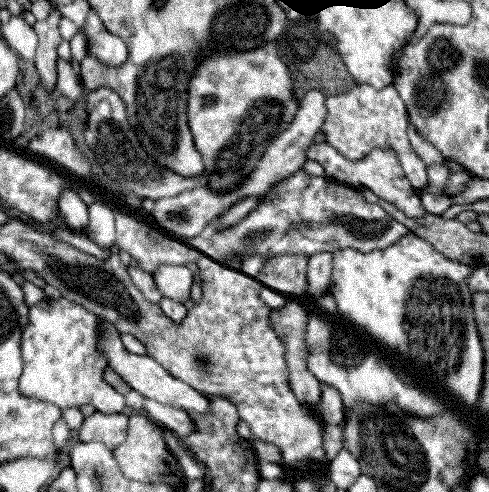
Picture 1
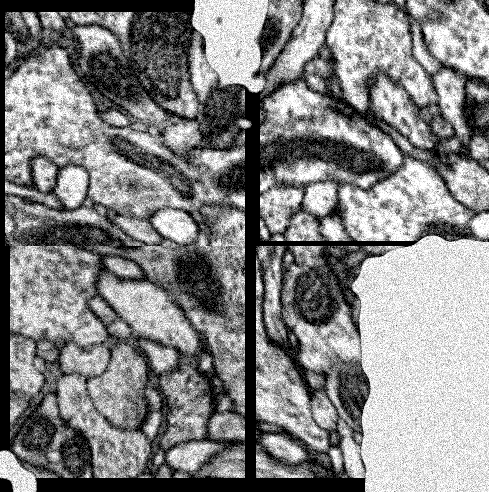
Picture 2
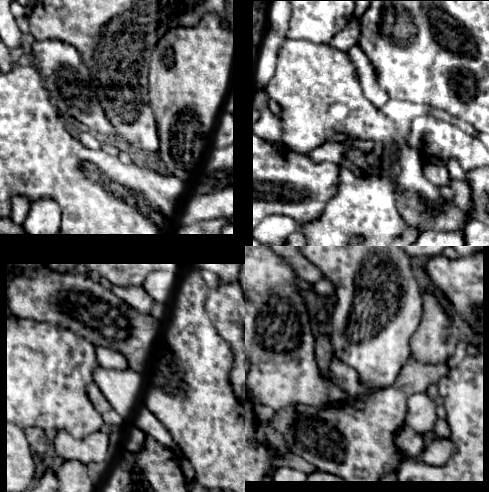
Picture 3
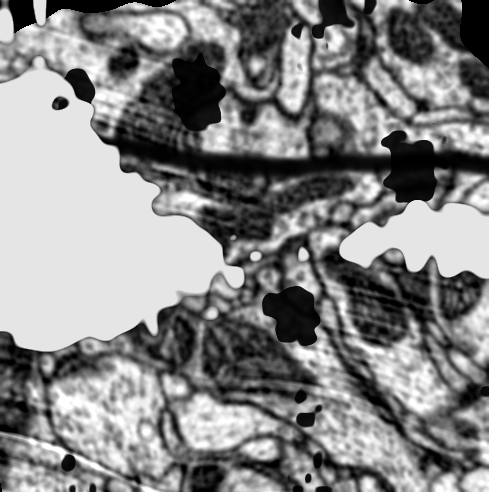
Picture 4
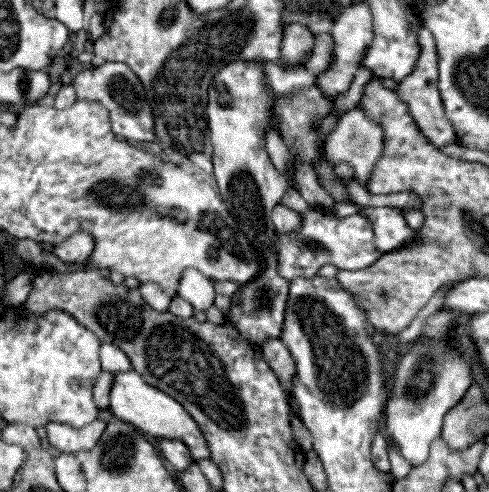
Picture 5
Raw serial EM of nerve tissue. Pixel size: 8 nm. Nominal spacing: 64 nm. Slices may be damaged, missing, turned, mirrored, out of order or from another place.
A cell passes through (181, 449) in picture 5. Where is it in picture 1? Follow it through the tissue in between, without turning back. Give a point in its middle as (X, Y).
(171, 417)

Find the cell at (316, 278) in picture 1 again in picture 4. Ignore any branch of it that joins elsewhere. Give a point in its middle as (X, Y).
(342, 215)

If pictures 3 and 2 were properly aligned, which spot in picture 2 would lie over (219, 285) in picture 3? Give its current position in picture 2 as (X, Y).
(268, 227)

